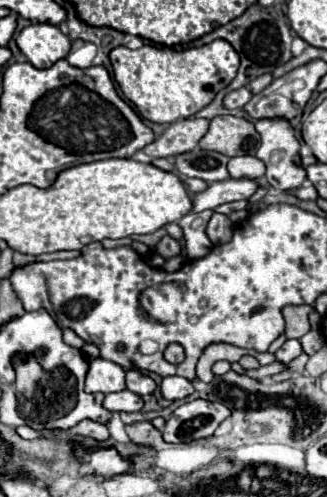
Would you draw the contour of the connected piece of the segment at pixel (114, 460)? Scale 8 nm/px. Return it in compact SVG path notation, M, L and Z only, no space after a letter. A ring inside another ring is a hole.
M75 446L75 452L77 456L87 462L89 466L93 466L97 472L97 476L103 476L103 478L111 478L115 474L123 474L131 468L131 464L127 460L123 460L115 448L101 448L101 450L91 450L91 452L81 452L81 446Z

